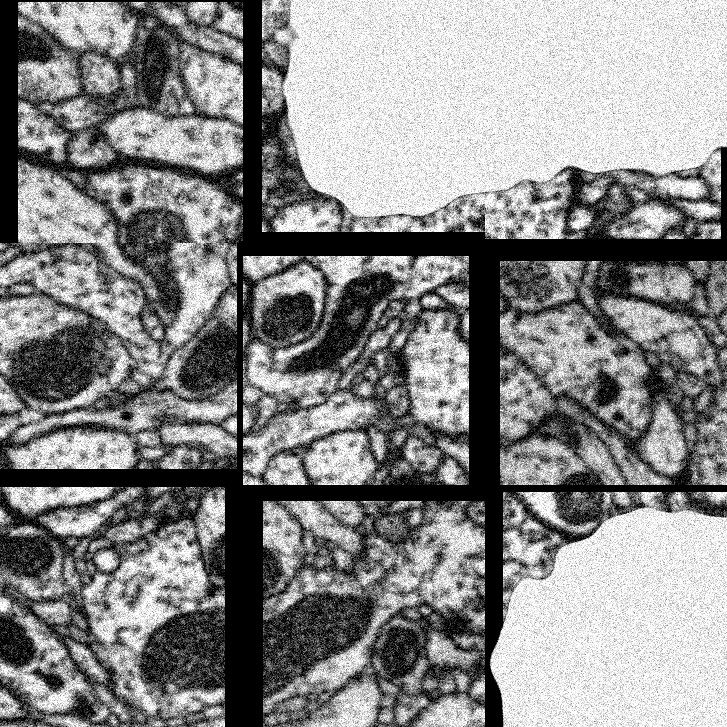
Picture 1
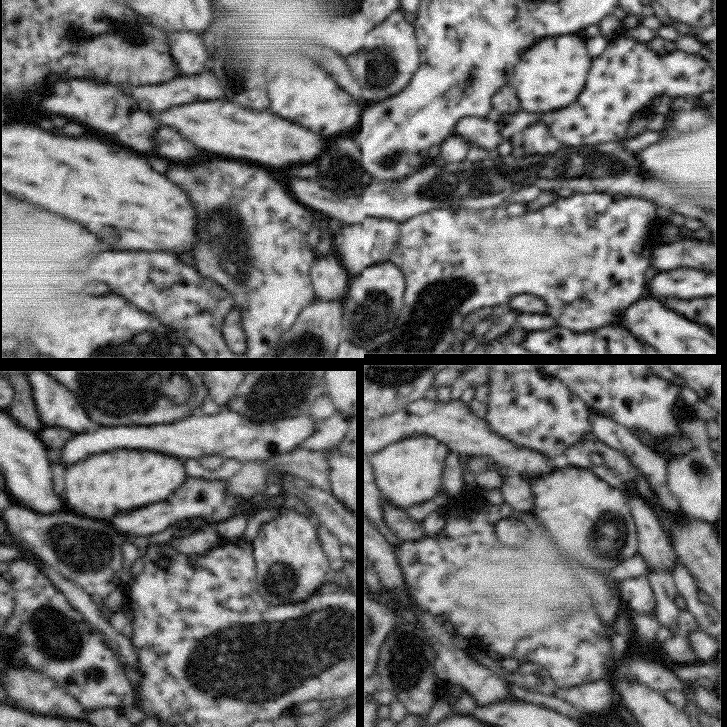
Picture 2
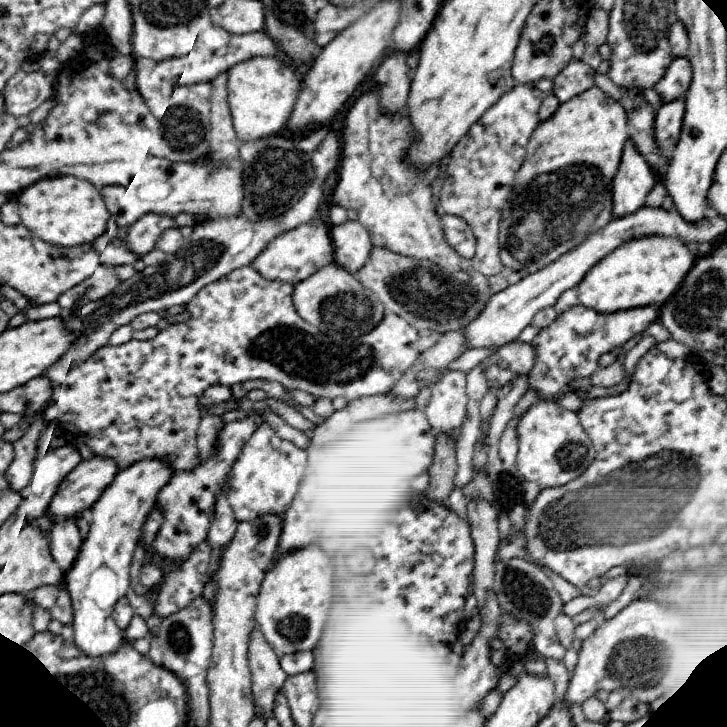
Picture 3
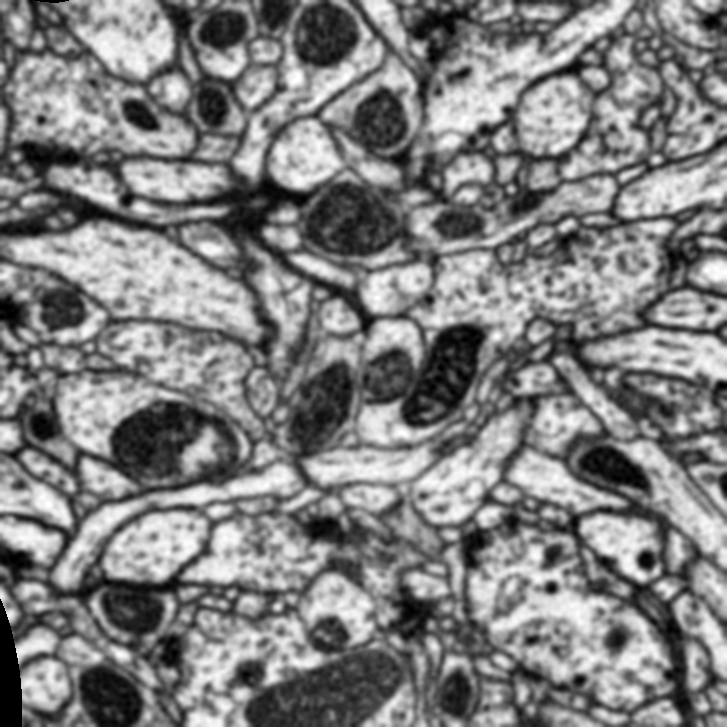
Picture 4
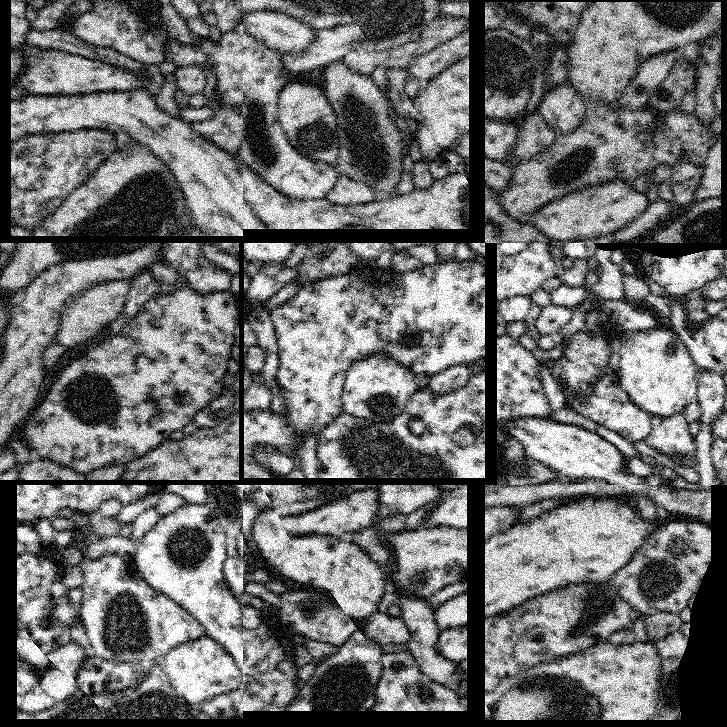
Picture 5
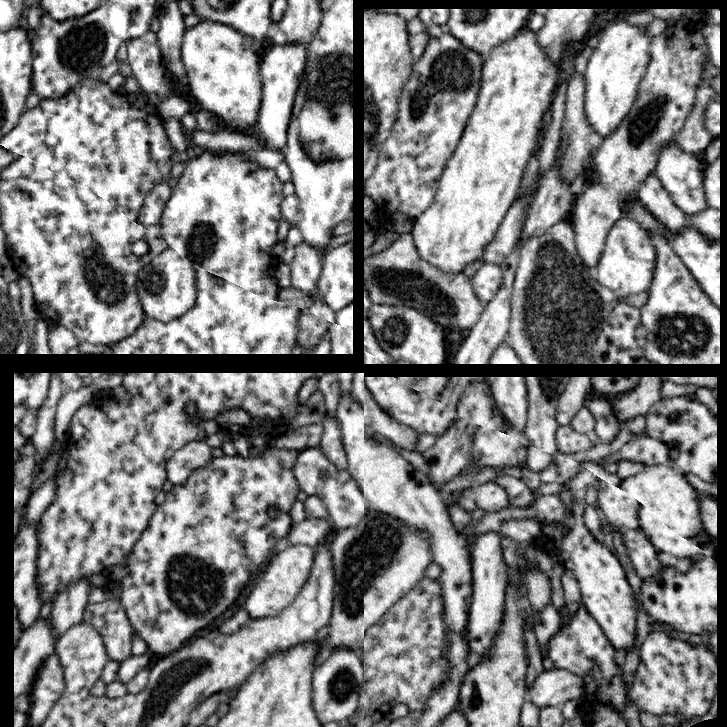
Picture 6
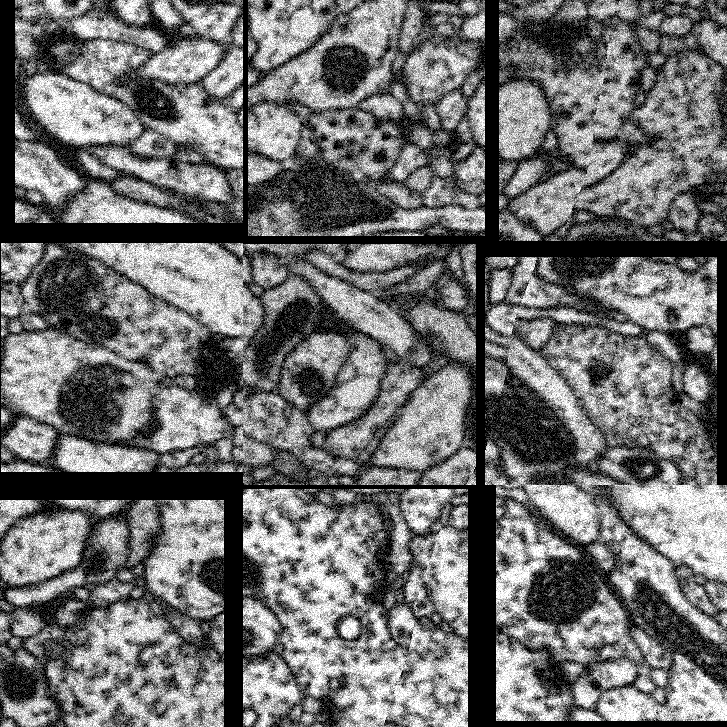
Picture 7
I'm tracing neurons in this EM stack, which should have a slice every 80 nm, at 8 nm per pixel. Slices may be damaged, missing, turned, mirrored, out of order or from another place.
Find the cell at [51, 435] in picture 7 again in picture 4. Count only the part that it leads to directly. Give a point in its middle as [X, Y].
[42, 467]

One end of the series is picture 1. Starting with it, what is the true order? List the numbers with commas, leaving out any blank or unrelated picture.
1, 2, 3, 4, 5, 6, 7

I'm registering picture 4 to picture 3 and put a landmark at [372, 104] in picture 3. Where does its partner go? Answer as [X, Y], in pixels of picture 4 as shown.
[227, 238]

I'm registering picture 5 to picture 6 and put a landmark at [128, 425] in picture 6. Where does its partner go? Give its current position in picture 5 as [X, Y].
[258, 461]

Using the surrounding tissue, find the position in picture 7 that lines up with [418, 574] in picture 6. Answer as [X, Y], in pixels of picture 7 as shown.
[541, 364]

